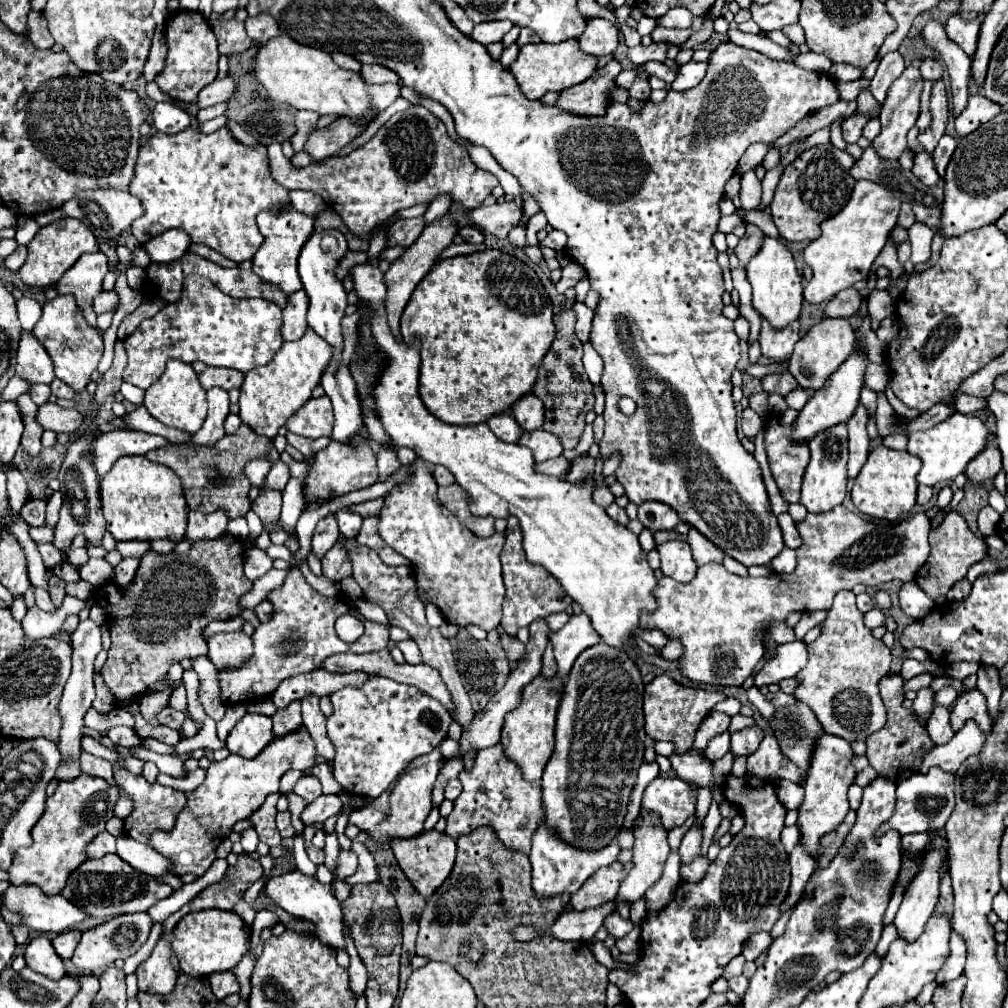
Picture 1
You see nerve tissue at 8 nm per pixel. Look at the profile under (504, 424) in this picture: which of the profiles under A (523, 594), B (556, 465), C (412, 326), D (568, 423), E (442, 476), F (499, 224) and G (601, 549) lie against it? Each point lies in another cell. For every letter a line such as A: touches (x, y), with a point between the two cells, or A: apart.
A: apart
B: apart
C: touches (496, 414)
D: apart
E: apart
F: apart
G: touches (498, 436)

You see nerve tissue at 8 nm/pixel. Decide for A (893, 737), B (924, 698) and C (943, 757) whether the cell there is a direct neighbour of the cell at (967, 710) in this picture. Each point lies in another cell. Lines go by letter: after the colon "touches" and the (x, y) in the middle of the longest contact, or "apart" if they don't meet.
A: apart
B: apart
C: touches (976, 725)

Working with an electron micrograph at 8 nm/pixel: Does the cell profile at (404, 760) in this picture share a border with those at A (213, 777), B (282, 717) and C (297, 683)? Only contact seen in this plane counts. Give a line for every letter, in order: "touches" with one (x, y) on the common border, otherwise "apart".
A: touches (311, 737)
B: touches (301, 713)
C: touches (351, 685)

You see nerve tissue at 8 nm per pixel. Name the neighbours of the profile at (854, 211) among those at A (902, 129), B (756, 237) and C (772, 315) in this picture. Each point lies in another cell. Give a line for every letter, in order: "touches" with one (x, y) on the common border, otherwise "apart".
A: apart
B: apart
C: touches (802, 290)

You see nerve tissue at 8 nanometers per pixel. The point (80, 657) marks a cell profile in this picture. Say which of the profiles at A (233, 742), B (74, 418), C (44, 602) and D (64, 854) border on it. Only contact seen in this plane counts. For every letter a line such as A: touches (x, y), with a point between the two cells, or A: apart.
A: apart
B: apart
C: apart
D: touches (70, 779)

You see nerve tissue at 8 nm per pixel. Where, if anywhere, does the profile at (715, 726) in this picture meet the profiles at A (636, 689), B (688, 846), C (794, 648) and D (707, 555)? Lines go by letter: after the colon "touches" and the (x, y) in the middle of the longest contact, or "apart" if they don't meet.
A: apart
B: apart
C: apart
D: apart

